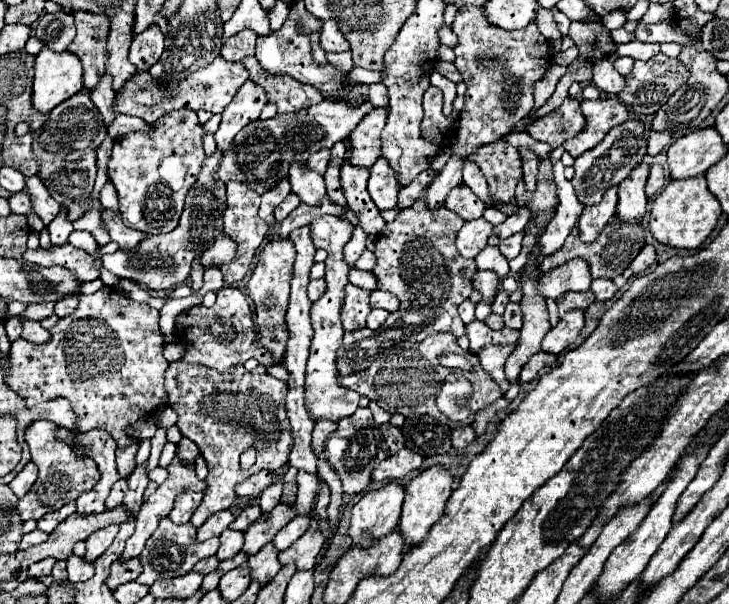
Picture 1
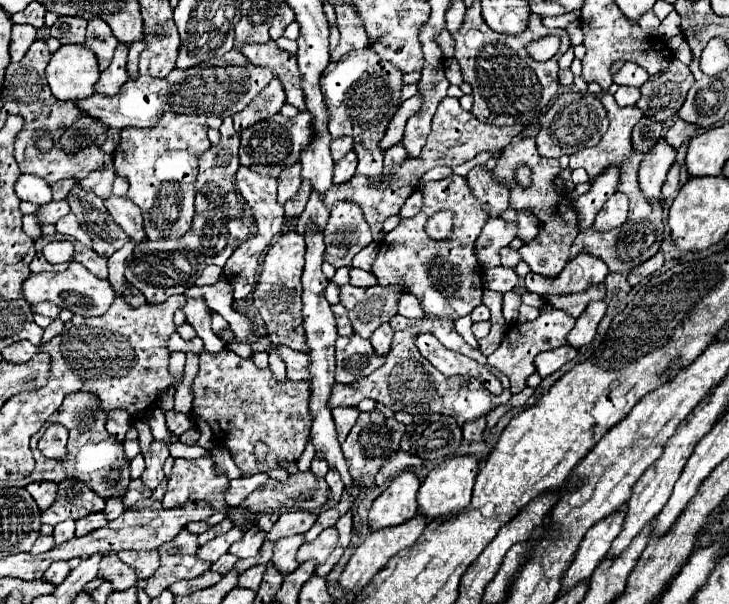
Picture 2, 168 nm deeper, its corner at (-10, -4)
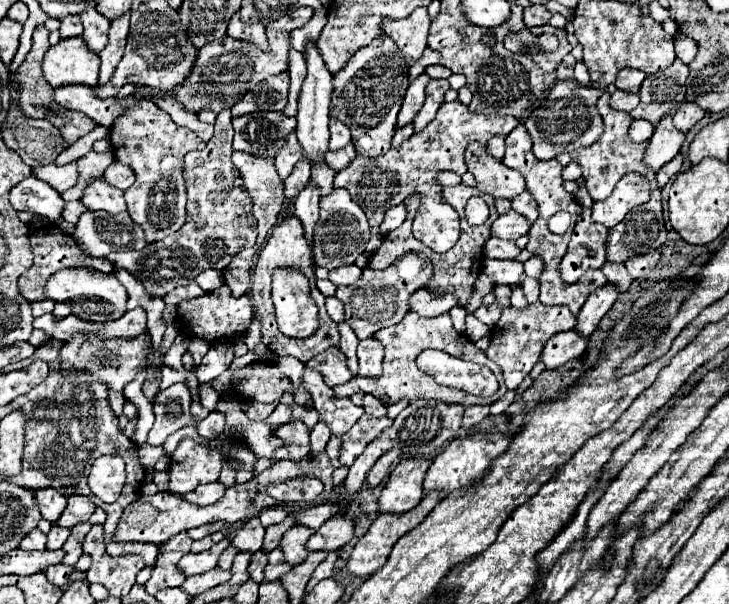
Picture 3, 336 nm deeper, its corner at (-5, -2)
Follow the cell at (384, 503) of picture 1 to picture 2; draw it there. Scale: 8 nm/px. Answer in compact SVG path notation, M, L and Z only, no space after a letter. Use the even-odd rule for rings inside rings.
M402 473L398 475L388 489L374 499L370 513L368 513L368 525L372 531L380 531L392 525L402 525L404 521L412 519L416 515L416 493L420 487L420 479L414 473Z

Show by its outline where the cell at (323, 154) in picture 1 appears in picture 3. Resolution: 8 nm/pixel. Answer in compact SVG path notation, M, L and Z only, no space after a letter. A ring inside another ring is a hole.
M331 119L329 123L329 133L331 133L331 141L329 141L329 149L337 151L341 147L345 147L351 141L351 131L349 127L345 127L341 121Z

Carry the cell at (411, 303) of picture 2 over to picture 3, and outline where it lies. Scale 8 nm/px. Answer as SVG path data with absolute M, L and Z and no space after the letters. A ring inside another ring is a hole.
M421 289L409 299L409 305L411 305L411 311L417 311L419 315L439 317L443 313L449 313L451 307L457 305L457 297L451 293L449 295L433 295L433 291L429 291L429 289Z

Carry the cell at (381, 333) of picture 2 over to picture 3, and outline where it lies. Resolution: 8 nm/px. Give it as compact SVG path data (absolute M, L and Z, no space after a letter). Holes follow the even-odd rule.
M373 337L363 339L357 347L359 357L359 375L377 379L381 377L381 363L383 363L383 351L381 343L377 343Z

